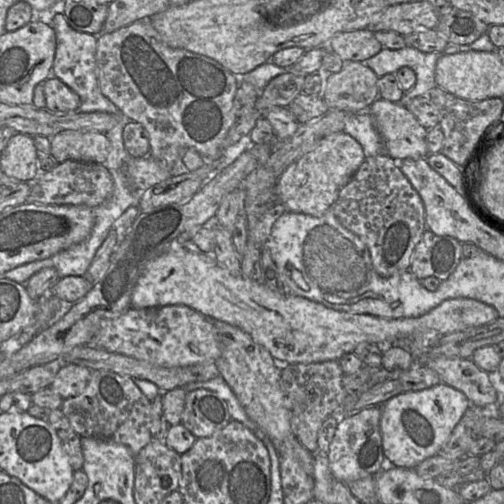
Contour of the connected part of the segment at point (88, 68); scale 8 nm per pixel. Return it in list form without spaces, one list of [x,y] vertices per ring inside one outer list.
[[[63,12],[55,14],[51,27],[56,34],[56,51],[52,65],[53,76],[78,94],[81,101],[95,100],[99,95],[103,95],[96,76],[97,36],[74,30],[66,21]]]

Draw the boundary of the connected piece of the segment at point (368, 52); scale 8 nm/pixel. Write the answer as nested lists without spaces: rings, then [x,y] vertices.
[[[369,28],[336,33],[326,44],[344,61],[364,62],[382,49],[382,44]]]

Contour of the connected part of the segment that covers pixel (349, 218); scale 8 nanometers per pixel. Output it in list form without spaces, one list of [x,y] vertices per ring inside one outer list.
[[[387,154],[365,158],[329,210],[366,244],[380,276],[388,277],[410,267],[414,248],[426,230],[425,209],[398,161]]]

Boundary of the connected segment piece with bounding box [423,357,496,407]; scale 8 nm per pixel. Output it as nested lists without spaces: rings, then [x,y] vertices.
[[[436,357],[423,365],[434,370],[441,383],[462,392],[470,405],[485,407],[496,401],[496,391],[487,372],[477,367],[471,359]]]

